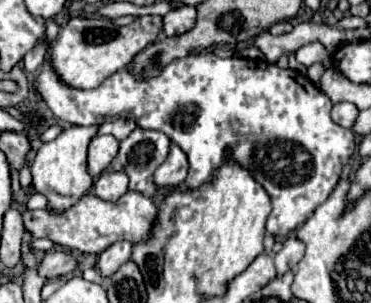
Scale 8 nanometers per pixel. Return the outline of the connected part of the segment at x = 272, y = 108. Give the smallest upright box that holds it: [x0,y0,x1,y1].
[37,52,355,238]

